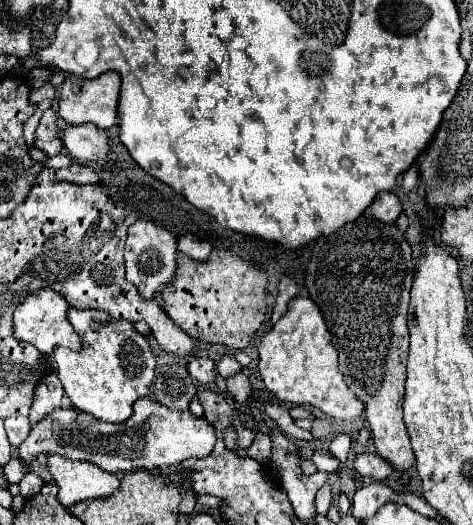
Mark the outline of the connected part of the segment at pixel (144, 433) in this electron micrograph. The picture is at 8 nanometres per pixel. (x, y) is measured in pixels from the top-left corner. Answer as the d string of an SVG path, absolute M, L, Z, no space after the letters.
M140 398L134 404L134 414L122 426L110 426L90 414L78 418L72 408L54 410L48 418L34 424L28 438L20 444L20 460L24 466L38 454L60 454L70 460L94 462L106 472L148 470L158 472L162 466L178 466L186 458L206 458L216 444L216 430L204 416L194 416L190 410L168 410L152 398Z

